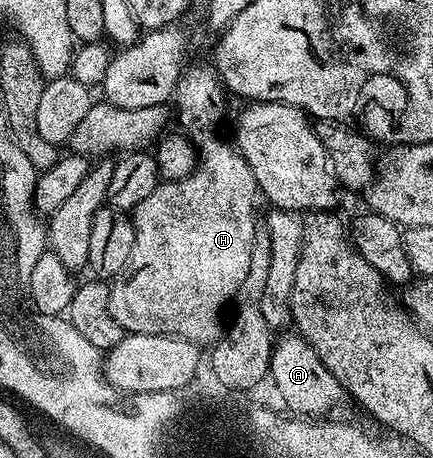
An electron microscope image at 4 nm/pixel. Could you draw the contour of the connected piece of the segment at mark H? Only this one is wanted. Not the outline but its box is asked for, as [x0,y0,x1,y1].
[110,64,259,347]

